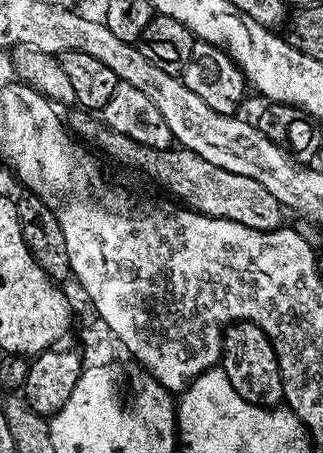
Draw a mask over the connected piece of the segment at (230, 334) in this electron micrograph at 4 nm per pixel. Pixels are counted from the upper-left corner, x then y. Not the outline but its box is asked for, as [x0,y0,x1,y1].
[219,321,282,407]

